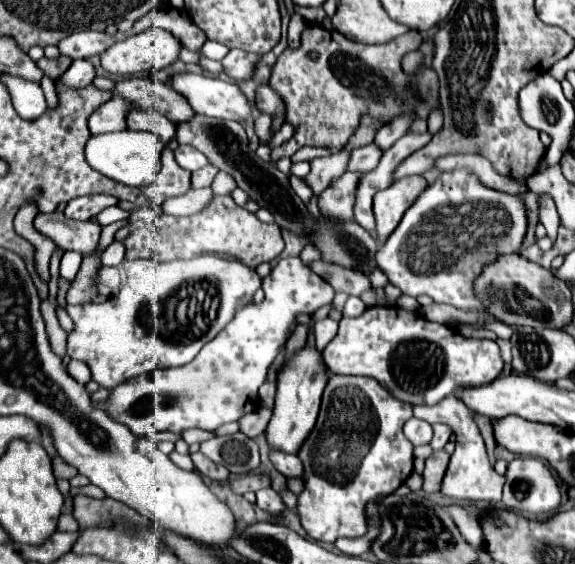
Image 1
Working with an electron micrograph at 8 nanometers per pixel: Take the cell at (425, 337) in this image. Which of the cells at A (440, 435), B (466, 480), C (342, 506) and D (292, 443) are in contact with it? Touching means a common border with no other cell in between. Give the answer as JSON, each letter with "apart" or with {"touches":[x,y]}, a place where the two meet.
{"A":"apart","B":{"touches":[435,403]},"C":{"touches":[389,391]},"D":{"touches":[325,364]}}

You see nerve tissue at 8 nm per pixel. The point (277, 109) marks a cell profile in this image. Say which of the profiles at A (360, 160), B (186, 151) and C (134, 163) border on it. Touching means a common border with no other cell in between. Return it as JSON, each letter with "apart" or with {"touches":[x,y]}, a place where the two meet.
{"A":"apart","B":"apart","C":"apart"}

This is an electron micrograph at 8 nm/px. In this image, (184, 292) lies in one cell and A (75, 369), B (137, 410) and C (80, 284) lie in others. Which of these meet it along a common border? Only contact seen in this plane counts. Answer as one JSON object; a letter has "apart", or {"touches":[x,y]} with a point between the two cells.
{"A":{"touches":[85,364]},"B":{"touches":[193,357]},"C":{"touches":[79,304]}}

